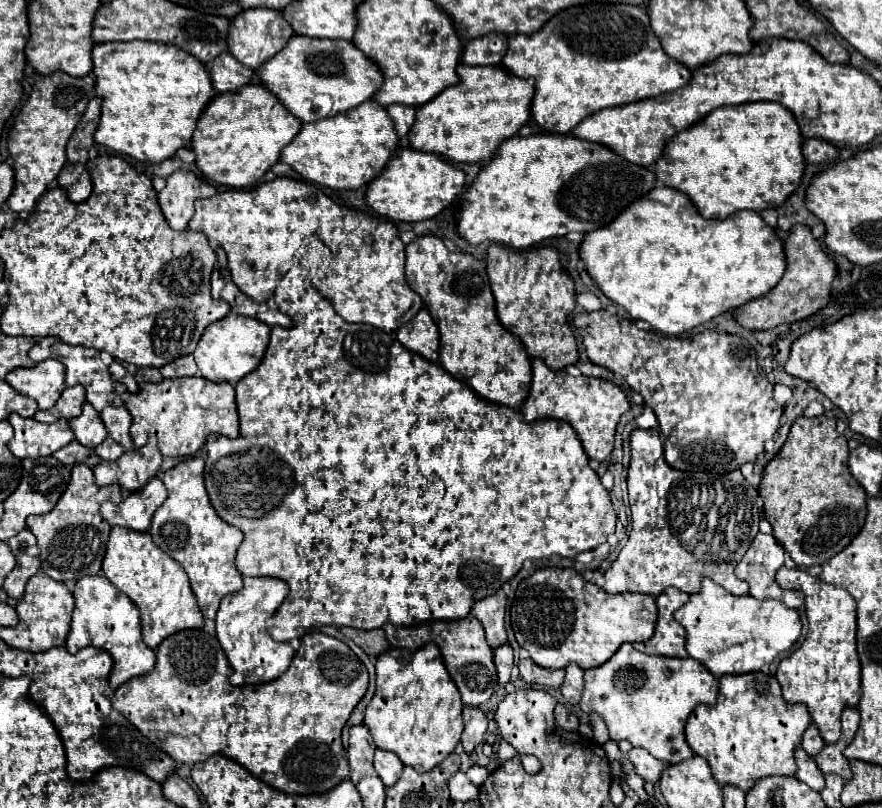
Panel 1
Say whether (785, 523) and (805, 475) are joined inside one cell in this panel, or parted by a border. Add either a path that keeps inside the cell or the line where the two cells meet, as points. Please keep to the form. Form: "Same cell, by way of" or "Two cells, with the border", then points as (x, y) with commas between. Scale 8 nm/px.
Same cell, by way of (792, 498)

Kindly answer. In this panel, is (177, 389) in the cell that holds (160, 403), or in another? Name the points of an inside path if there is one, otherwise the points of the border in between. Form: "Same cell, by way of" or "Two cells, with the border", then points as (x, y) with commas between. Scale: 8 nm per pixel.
Same cell, by way of (166, 397)

